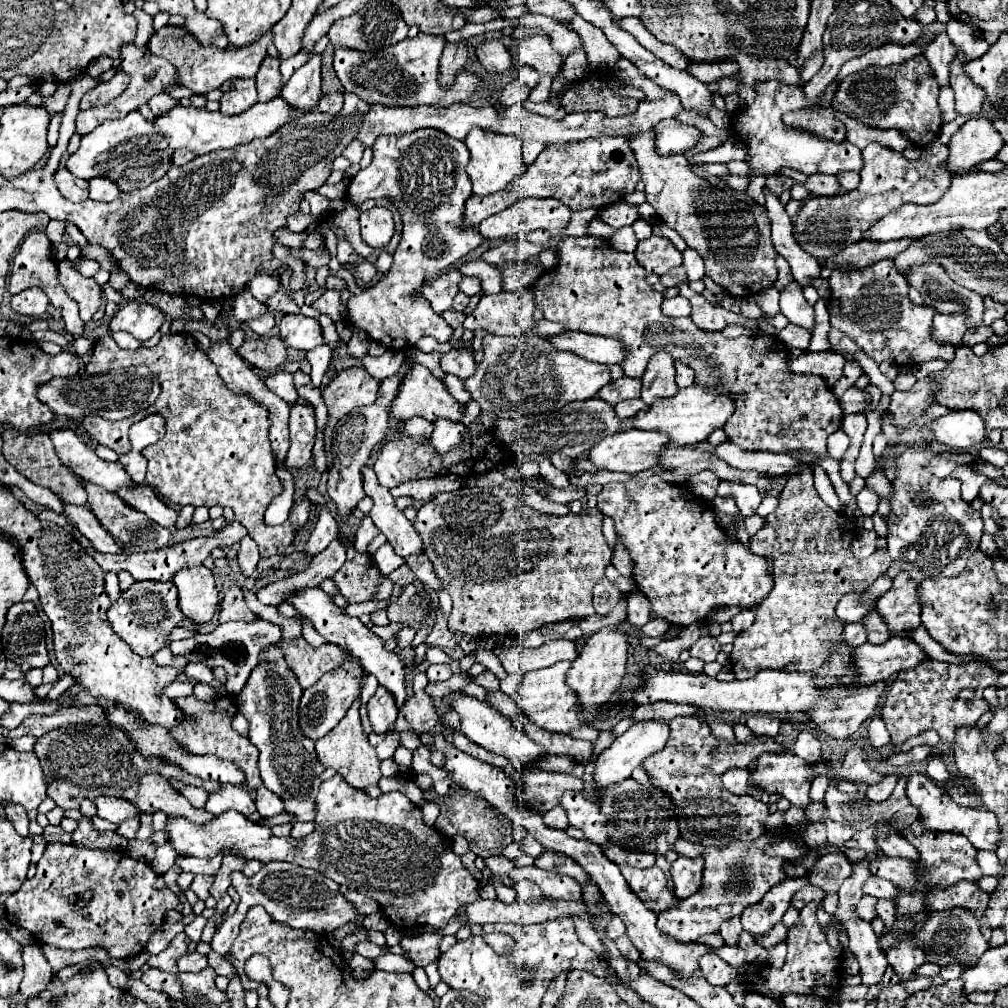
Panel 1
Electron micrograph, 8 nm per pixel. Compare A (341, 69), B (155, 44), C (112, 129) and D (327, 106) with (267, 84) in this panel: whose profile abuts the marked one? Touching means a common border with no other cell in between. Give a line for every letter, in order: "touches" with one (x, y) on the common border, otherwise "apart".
A: apart
B: touches (260, 65)
C: touches (269, 100)
D: apart

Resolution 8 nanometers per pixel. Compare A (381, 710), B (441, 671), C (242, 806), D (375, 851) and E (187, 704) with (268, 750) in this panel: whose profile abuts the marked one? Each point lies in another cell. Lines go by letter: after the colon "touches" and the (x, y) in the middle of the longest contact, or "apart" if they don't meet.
A: apart
B: apart
C: apart
D: touches (315, 801)
E: touches (257, 758)

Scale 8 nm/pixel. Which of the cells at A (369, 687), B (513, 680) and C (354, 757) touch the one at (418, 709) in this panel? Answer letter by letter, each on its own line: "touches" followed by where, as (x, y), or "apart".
A: apart
B: apart
C: apart

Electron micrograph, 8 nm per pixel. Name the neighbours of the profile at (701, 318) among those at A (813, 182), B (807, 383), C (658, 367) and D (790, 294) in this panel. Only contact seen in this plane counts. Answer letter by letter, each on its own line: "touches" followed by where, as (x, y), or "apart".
A: apart
B: touches (701, 328)
C: apart
D: apart

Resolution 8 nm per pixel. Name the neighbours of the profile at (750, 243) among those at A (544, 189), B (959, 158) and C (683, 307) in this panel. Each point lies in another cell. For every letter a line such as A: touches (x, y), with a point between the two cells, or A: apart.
A: touches (635, 158)
B: apart
C: apart

